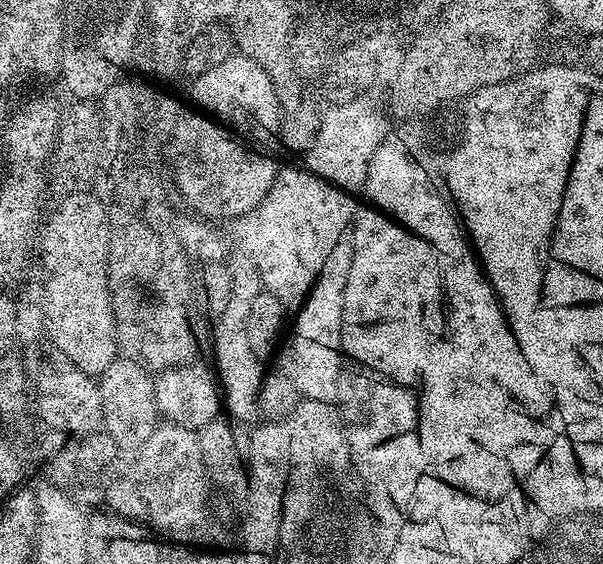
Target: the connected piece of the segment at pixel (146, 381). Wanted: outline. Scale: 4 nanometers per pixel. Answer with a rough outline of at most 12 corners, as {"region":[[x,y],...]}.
{"region":[[117,358],[99,373],[102,428],[135,450],[158,423],[153,373]]}

